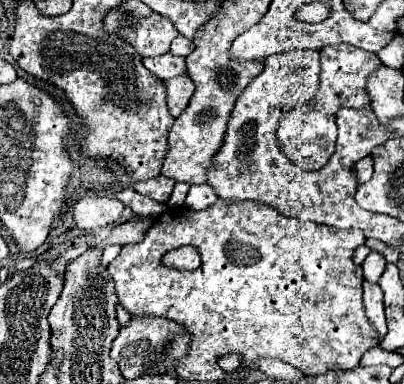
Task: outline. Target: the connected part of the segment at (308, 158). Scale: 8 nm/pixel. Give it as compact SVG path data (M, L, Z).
M334 45L320 49L320 87L306 105L296 105L292 111L284 113L276 139L280 151L304 171L316 171L328 163L335 151L335 115L342 107L368 107L370 99L366 93L366 79L372 71L380 67L380 59L374 53L352 45Z

